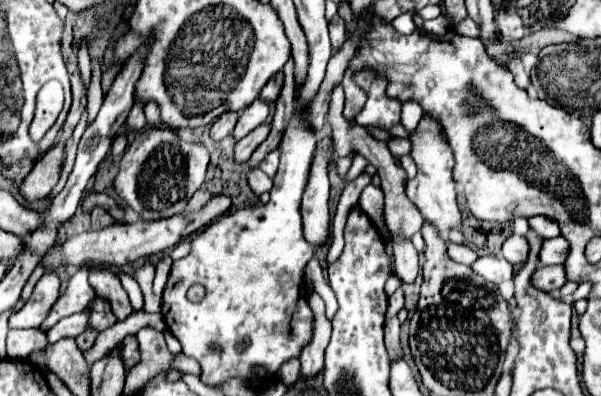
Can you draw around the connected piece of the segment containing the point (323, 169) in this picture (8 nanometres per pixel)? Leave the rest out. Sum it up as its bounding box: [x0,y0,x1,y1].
[301,136,333,246]

